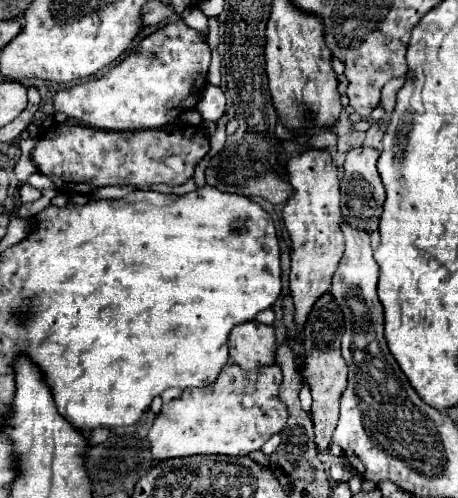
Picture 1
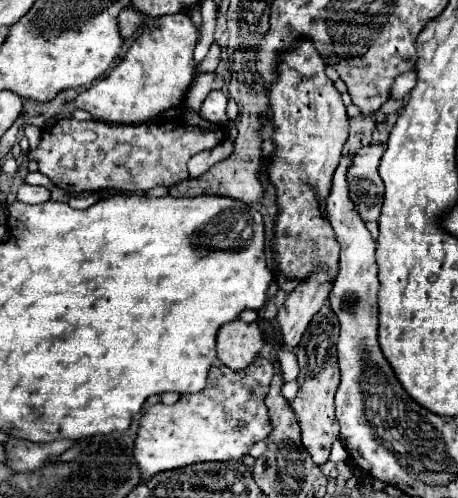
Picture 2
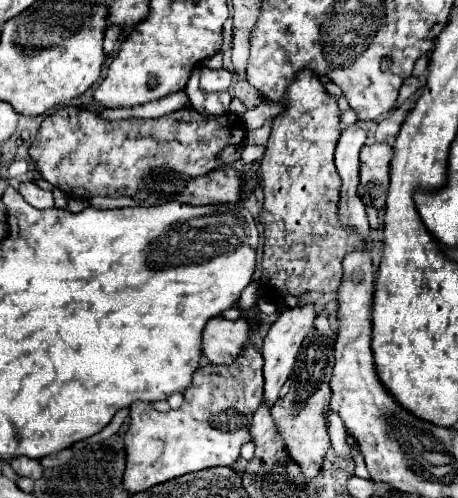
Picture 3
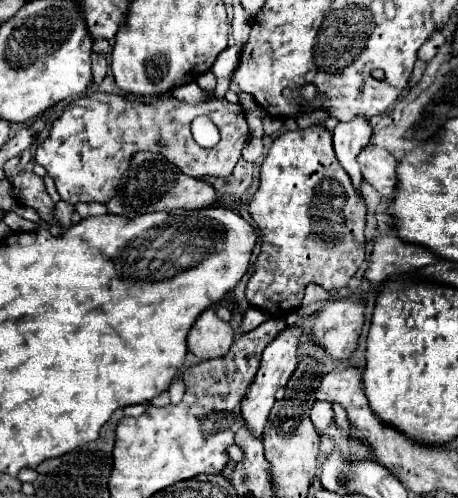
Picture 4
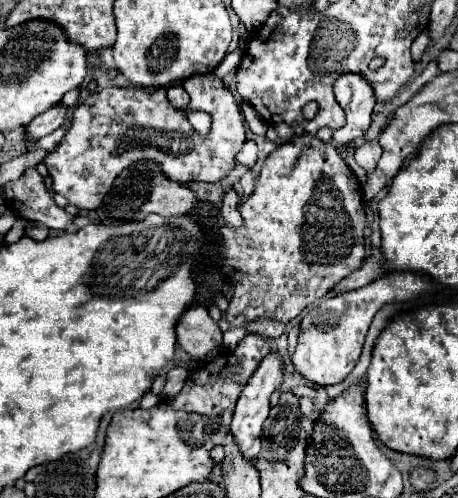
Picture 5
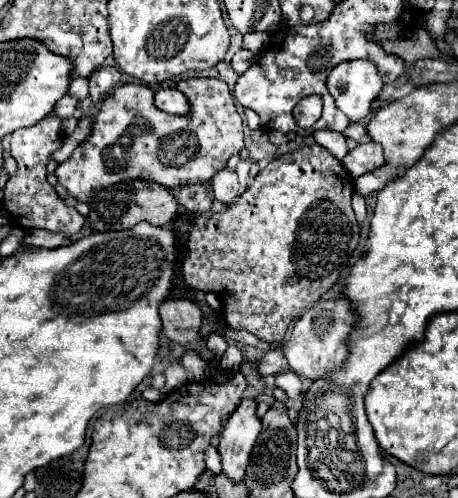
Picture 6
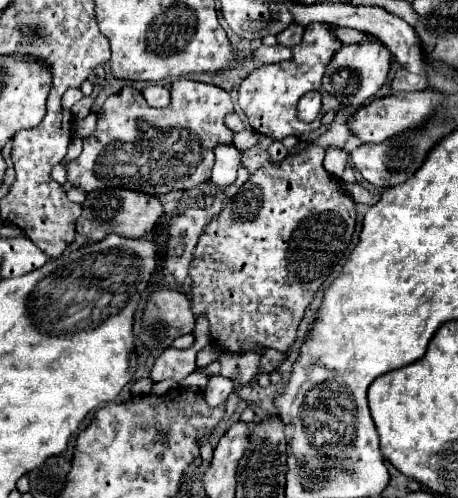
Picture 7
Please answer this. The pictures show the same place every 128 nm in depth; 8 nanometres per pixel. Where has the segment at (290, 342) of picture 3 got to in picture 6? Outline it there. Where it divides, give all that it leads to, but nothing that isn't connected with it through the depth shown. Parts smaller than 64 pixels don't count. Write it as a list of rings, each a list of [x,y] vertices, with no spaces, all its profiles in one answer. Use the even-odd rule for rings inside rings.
[[[242,400],[242,404],[226,422],[218,444],[218,452],[222,458],[222,474],[232,482],[242,480],[258,434],[260,418],[256,416],[256,402]]]

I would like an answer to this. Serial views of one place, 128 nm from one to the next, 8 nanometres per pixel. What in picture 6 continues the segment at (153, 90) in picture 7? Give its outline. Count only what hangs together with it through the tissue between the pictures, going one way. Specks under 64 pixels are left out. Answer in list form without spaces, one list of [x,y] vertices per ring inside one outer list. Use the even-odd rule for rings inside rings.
[[[160,88],[154,96],[156,108],[168,112],[168,114],[184,114],[188,112],[188,100],[184,100],[184,94],[176,88]]]

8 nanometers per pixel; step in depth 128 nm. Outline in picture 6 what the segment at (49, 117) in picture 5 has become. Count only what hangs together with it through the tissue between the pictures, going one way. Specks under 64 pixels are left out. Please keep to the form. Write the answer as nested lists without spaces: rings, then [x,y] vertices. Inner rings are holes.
[[[66,94],[58,100],[58,104],[54,106],[54,112],[58,112],[58,116],[62,116],[62,118],[70,118],[72,112],[76,110],[76,106],[78,106],[78,100],[74,96]]]

